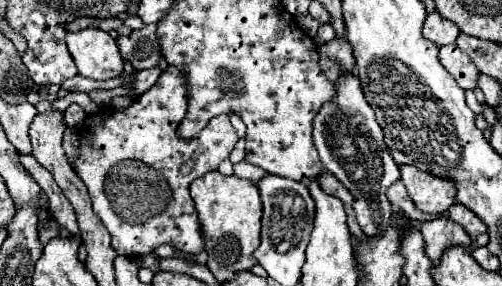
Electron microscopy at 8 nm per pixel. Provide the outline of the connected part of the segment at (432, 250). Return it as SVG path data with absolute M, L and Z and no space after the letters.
M443 216L423 222L421 232L425 238L427 256L433 260L433 264L439 264L447 248L453 248L453 246L469 248L471 246L469 234L457 222L451 222L449 218L443 218Z

